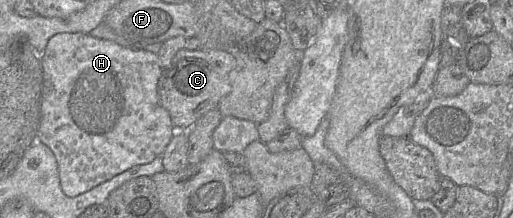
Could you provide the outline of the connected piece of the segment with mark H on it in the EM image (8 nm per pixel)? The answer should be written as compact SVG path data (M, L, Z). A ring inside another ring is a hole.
M59 33L49 39L41 64L43 84L38 140L54 153L60 185L67 196L78 196L131 167L161 157L175 134L175 127L160 103L158 82L164 68L156 52L131 49L91 34Z

